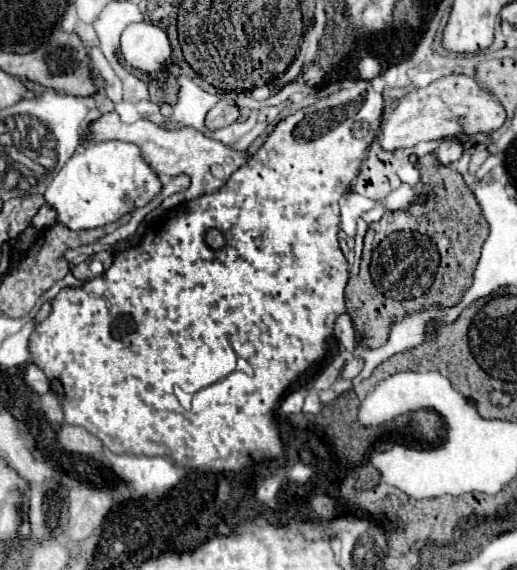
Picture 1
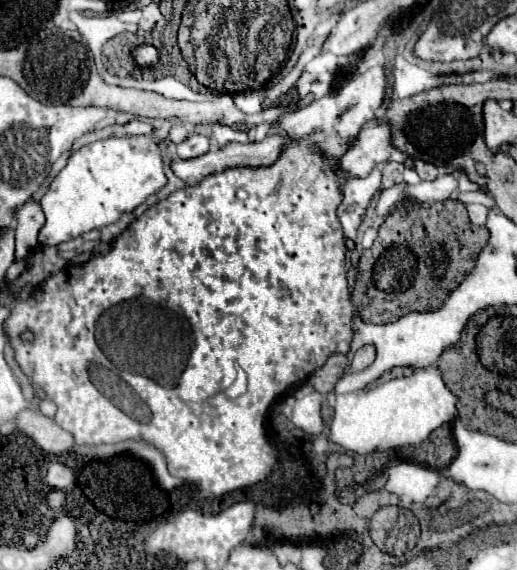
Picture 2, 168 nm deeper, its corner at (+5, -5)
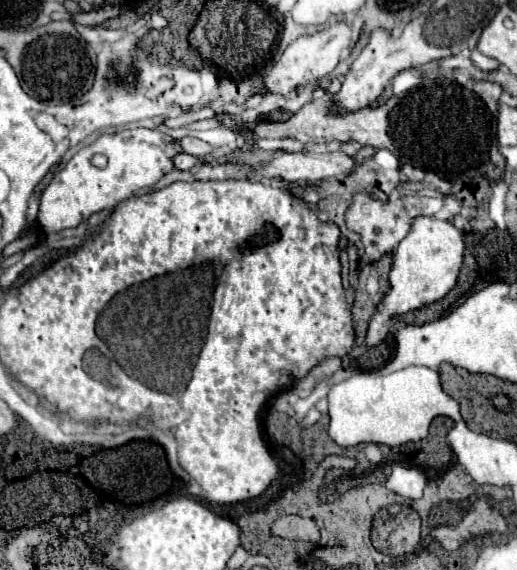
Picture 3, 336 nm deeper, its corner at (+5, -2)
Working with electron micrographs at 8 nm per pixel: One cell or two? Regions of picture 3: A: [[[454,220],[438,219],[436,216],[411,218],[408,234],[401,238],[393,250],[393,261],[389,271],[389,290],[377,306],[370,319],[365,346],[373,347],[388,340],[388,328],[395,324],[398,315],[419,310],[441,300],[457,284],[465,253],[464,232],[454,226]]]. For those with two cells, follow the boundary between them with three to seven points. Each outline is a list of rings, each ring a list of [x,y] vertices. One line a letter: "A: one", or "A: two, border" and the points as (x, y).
A: one

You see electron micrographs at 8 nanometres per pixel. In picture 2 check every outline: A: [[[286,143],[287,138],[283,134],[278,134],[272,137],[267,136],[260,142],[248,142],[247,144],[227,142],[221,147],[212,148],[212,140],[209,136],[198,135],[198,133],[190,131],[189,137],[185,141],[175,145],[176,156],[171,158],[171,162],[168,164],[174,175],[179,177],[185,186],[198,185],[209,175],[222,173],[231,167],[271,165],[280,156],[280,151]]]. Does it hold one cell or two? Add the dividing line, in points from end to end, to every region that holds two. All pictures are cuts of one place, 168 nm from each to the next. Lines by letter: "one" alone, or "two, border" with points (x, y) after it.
A: two, border (212, 148), (190, 158), (182, 158), (176, 155)

